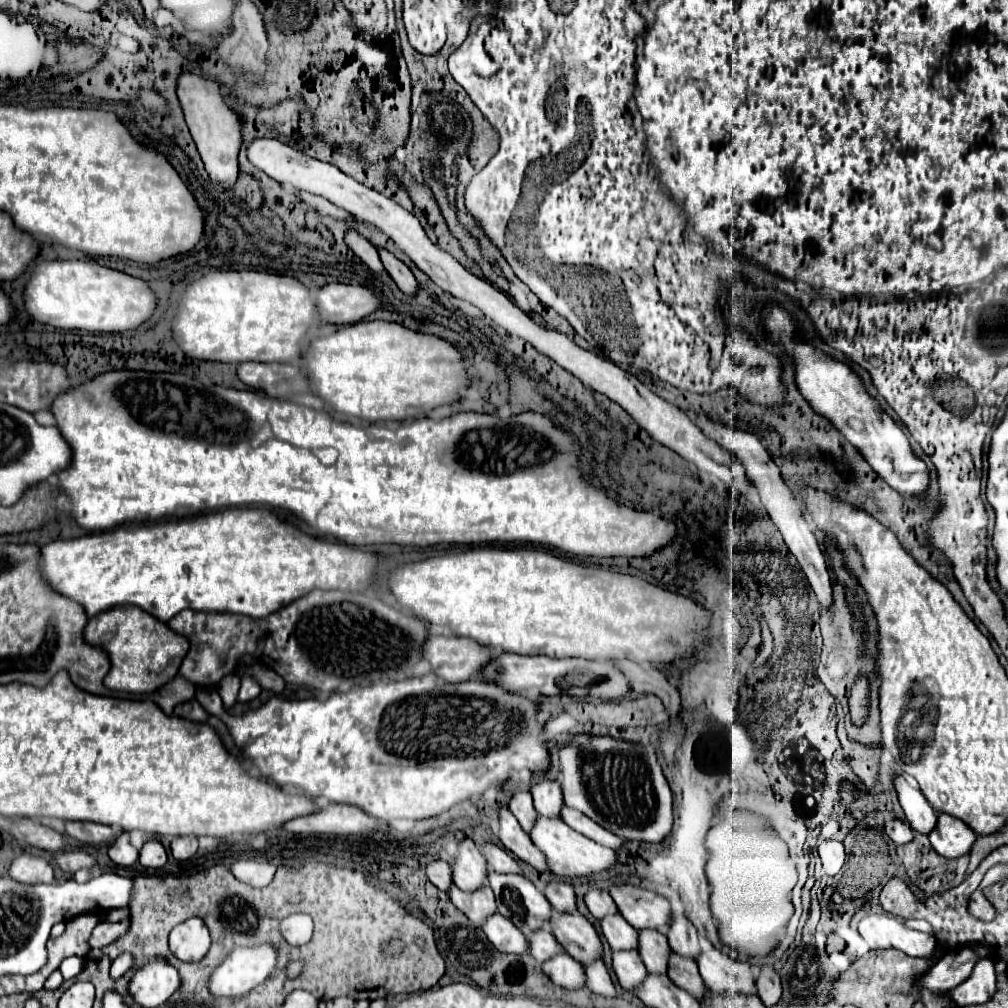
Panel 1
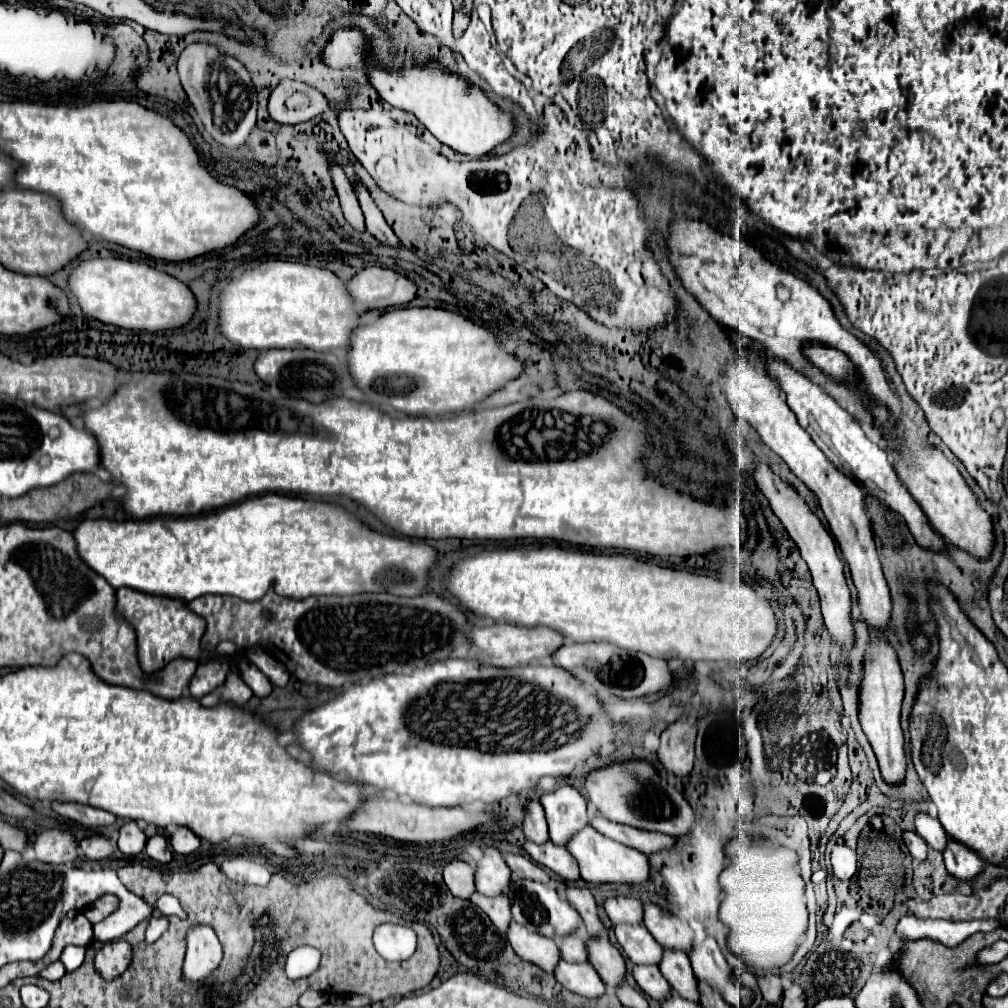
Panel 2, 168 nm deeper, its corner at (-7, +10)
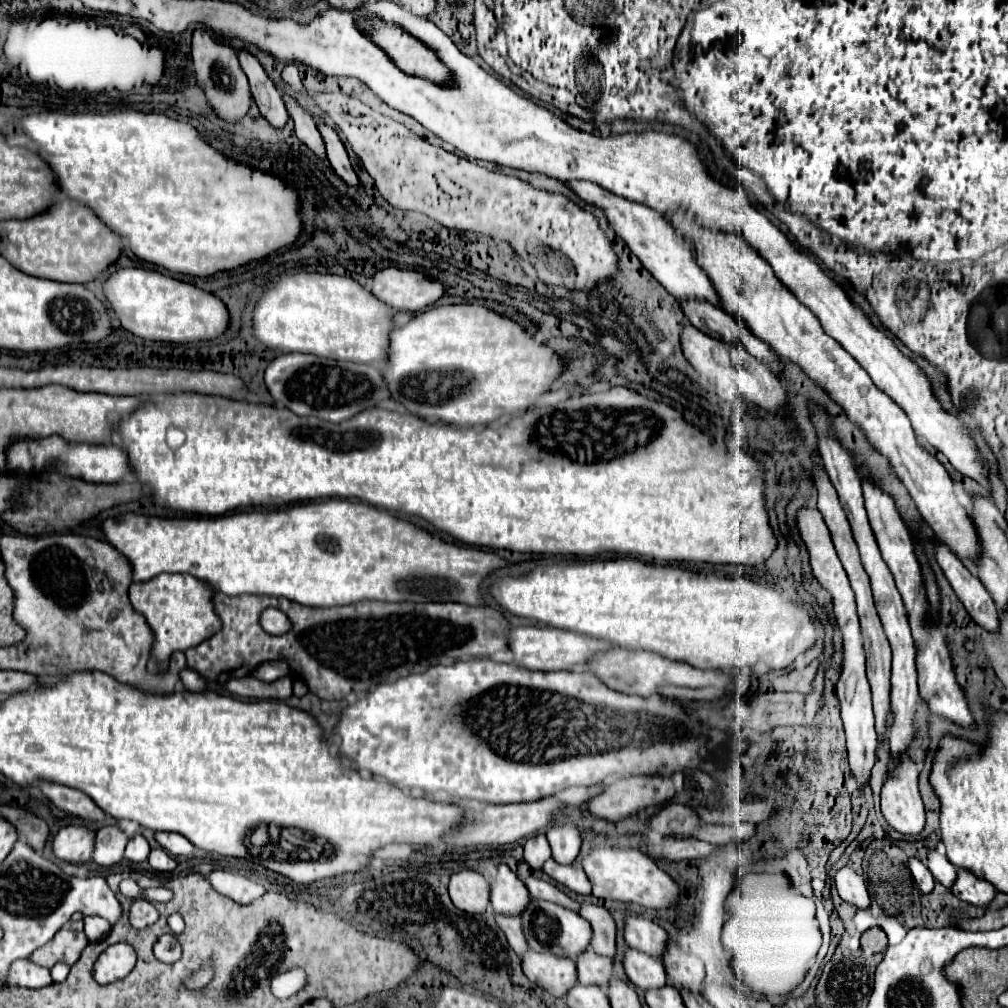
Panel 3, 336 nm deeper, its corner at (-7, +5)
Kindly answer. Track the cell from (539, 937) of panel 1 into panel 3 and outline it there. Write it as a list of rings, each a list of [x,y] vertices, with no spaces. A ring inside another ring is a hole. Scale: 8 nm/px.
[[[585,949],[577,957],[577,975],[579,983],[583,985],[597,983],[601,987],[607,987],[607,983],[613,979],[613,959],[601,957],[593,953],[593,949]]]

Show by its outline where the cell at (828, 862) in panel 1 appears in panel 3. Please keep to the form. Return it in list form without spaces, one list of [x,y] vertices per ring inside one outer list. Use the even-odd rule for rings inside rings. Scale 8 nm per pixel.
[[[841,867],[837,871],[835,887],[837,887],[837,893],[843,901],[847,901],[855,907],[867,907],[869,905],[869,893],[867,893],[865,881],[851,867]]]

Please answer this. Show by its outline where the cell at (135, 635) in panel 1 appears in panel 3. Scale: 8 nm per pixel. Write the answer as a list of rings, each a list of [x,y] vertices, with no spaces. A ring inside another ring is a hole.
[[[161,575],[161,577],[157,577],[157,581],[147,581],[145,585],[129,587],[129,601],[131,601],[133,609],[147,619],[147,623],[153,631],[151,657],[155,659],[155,663],[161,665],[161,663],[169,661],[169,657],[175,651],[187,651],[191,647],[197,647],[205,639],[213,637],[217,633],[217,629],[221,629],[221,621],[215,617],[211,597],[213,597],[213,593],[209,593],[209,589],[205,589],[205,585],[201,585],[201,581],[195,581],[195,577],[189,577],[189,575]]]

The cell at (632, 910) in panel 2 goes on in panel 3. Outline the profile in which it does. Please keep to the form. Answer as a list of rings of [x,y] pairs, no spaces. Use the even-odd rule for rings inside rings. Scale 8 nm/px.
[[[641,915],[625,917],[623,935],[625,935],[627,945],[641,949],[649,955],[661,957],[661,953],[665,951],[665,941],[667,941],[665,929],[661,929],[657,923],[653,923],[651,919],[645,919]]]

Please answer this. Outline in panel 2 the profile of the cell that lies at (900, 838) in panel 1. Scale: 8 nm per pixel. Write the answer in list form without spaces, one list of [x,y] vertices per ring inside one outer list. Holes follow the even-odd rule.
[[[903,832],[903,840],[905,840],[911,856],[915,860],[923,862],[925,856],[927,856],[927,850],[929,850],[927,844],[925,844],[925,840],[921,840],[921,836],[917,836],[917,832]]]

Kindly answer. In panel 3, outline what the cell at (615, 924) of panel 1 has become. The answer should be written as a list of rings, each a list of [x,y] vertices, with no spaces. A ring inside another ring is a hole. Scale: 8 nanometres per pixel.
[[[627,947],[623,957],[623,967],[631,983],[635,983],[639,989],[651,989],[651,987],[663,987],[667,983],[667,973],[663,967],[663,961],[655,955],[643,953],[639,949]]]

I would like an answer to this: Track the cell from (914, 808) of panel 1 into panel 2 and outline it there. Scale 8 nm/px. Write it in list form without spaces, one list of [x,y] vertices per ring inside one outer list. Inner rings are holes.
[[[919,814],[917,820],[915,820],[915,824],[917,824],[917,834],[927,842],[929,848],[939,850],[939,852],[945,850],[947,834],[945,834],[945,830],[941,828],[939,820],[935,820],[935,818],[927,816],[927,814]]]

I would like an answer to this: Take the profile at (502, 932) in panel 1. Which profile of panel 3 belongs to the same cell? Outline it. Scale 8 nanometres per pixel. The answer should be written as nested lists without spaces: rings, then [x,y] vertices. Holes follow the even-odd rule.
[[[527,949],[521,957],[523,973],[541,989],[555,997],[565,997],[569,985],[577,983],[575,963],[569,957],[557,957],[545,951]]]

